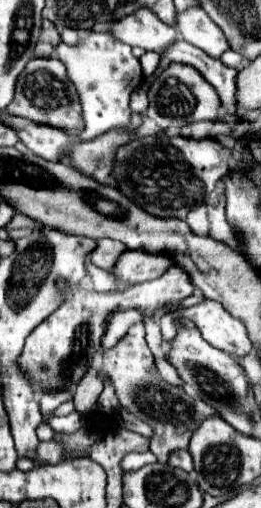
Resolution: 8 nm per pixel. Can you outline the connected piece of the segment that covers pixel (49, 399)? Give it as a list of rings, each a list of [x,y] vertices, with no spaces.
[[[63,391],[63,393],[43,393],[43,397],[41,397],[41,413],[43,413],[43,417],[53,415],[57,405],[67,401],[67,397],[71,399],[73,395],[69,391]]]

